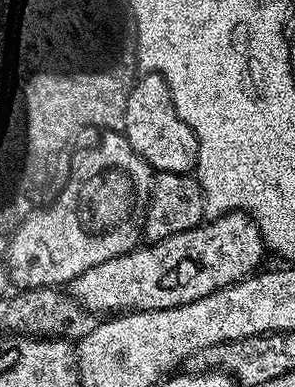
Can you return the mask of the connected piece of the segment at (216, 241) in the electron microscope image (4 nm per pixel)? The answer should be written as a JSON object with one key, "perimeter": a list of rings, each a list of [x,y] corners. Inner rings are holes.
{"perimeter":[[[224,213],[189,231],[144,244],[125,255],[105,259],[105,263],[97,263],[97,267],[89,267],[89,271],[69,282],[69,292],[96,315],[188,305],[252,276],[262,266],[259,264],[263,253],[263,236],[255,220],[248,213]]]}

